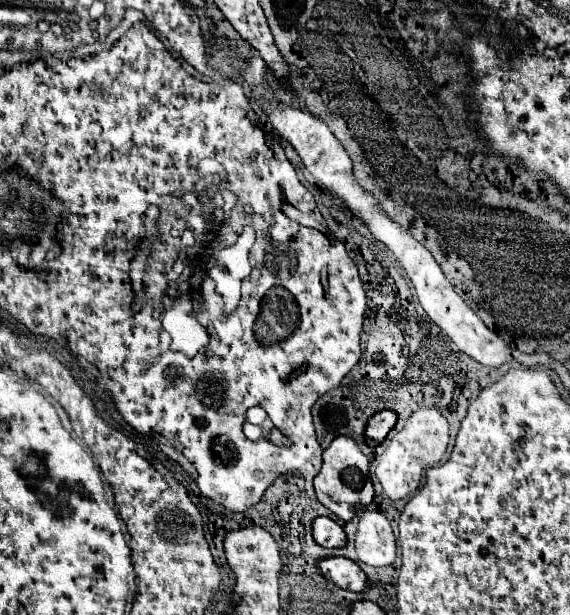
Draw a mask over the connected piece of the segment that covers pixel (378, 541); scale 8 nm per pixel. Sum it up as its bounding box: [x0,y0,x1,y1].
[356,516,396,566]

